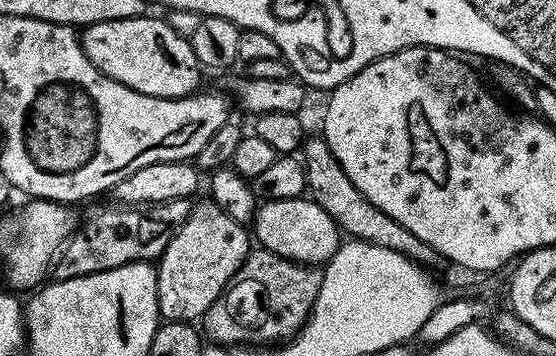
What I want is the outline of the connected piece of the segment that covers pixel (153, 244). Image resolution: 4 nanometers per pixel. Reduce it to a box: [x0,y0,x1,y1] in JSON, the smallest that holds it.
[53,199,191,279]

